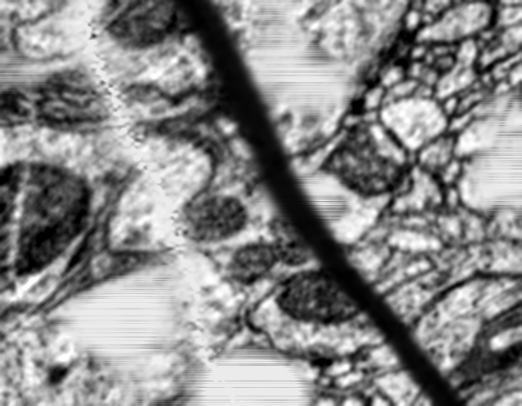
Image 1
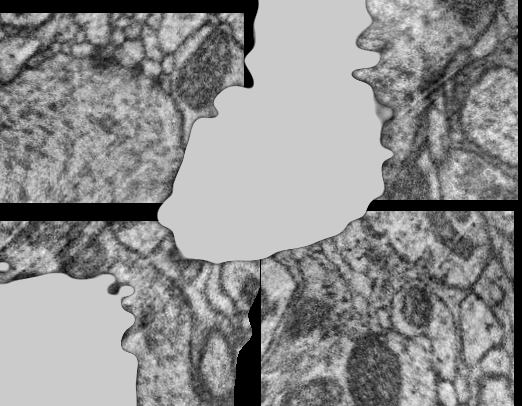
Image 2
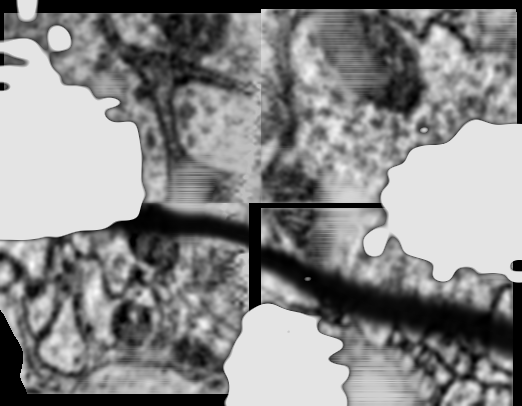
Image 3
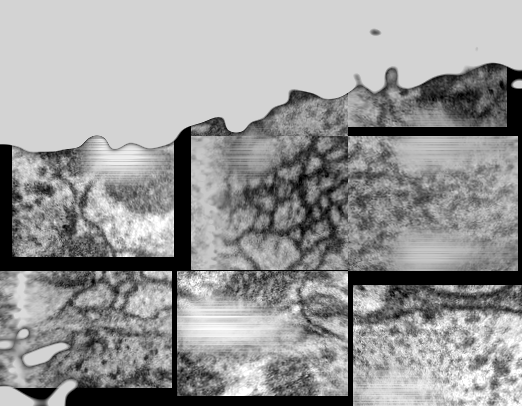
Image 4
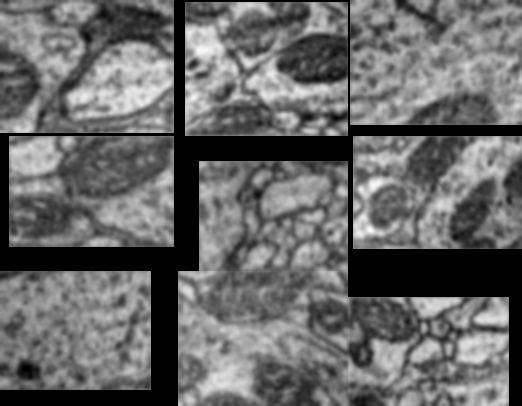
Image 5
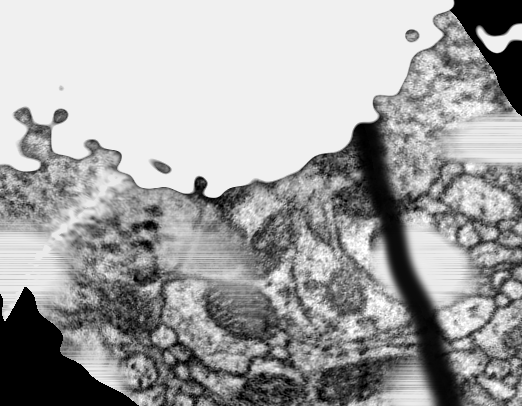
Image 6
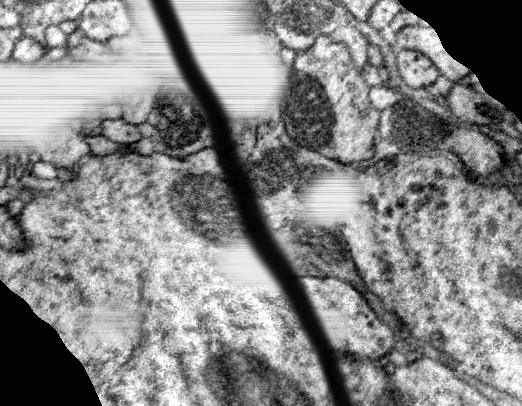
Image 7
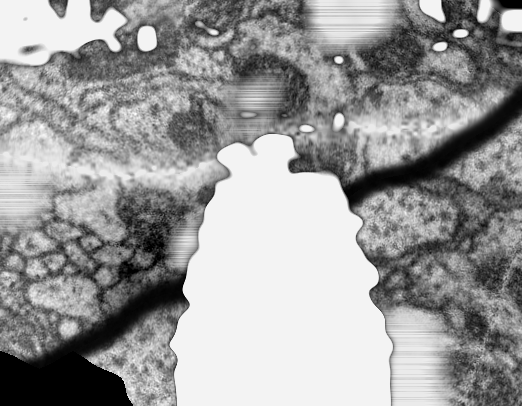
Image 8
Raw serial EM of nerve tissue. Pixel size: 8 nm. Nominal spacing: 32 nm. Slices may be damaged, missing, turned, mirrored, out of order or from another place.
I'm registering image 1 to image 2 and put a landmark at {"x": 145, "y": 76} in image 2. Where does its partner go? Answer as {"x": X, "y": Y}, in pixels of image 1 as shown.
{"x": 363, "y": 92}

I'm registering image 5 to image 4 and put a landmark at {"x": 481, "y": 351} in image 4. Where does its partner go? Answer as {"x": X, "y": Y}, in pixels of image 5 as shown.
{"x": 124, "y": 288}

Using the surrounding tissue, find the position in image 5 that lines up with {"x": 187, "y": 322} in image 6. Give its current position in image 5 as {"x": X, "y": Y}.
{"x": 292, "y": 96}

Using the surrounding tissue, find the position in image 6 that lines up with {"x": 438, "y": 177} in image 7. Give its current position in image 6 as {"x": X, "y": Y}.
{"x": 87, "y": 255}

